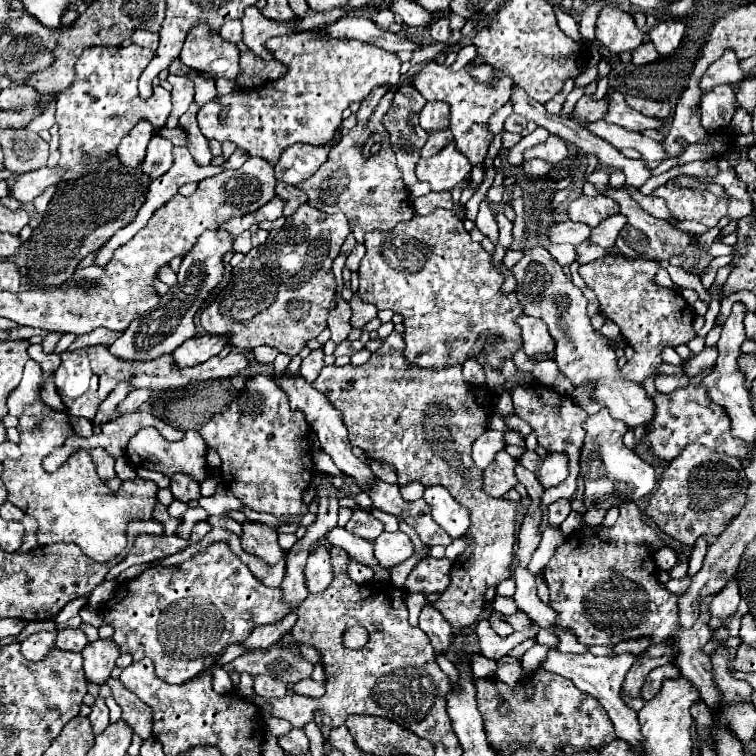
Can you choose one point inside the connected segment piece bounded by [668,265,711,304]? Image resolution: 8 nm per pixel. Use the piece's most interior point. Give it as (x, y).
(682, 279)

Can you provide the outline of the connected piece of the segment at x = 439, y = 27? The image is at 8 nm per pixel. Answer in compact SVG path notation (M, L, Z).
M440 19L429 28L432 39L436 42L447 43L452 30L449 27L449 19Z

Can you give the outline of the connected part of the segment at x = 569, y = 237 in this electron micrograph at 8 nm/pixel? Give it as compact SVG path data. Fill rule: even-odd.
M566 220L566 222L562 222L562 224L550 226L548 232L546 232L546 236L550 238L552 244L558 244L558 242L570 242L570 244L576 246L576 244L584 242L584 240L590 236L590 228Z

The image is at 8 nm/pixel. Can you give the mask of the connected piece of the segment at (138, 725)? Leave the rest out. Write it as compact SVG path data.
M110 678L110 682L106 682L106 684L112 688L112 698L122 708L122 720L142 740L152 738L152 710L148 710L148 706L144 702L140 702L130 690L126 690L118 680Z

